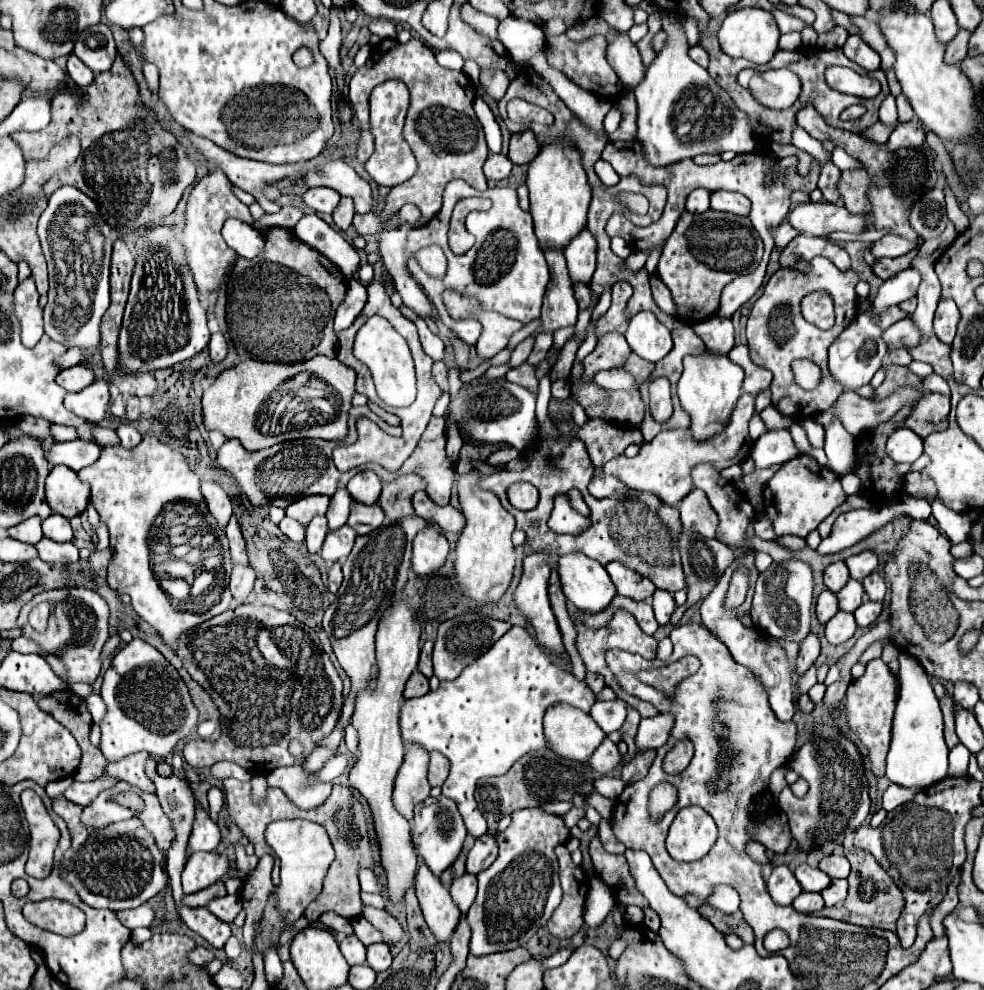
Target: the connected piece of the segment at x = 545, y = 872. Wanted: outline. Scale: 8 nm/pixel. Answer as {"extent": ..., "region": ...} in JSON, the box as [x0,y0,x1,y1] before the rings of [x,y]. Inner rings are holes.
{"extent":[467,809,569,955],"region":[[[521,809],[511,815],[511,825],[497,835],[499,857],[495,863],[477,875],[479,893],[473,907],[467,913],[471,925],[471,953],[473,955],[489,955],[499,951],[509,951],[525,945],[537,929],[541,929],[561,903],[561,885],[559,885],[559,865],[555,847],[569,841],[569,829],[565,831],[565,823],[559,815],[551,815],[543,809]]]}

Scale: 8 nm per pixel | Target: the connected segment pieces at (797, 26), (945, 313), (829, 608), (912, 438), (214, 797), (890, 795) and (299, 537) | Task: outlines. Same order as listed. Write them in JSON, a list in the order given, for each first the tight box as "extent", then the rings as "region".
[{"extent":[771,9,805,33],"region":[[[775,9],[775,11],[771,11],[771,13],[773,13],[773,17],[775,17],[775,21],[777,21],[777,25],[779,25],[779,31],[781,31],[781,33],[801,31],[801,29],[805,27],[805,23],[803,23],[801,19],[797,19],[797,17],[793,17],[793,15],[787,15],[787,13],[779,11],[779,9]]]},{"extent":[933,299,961,345],"region":[[[941,299],[939,307],[935,311],[935,321],[933,321],[935,335],[941,341],[945,341],[947,345],[951,345],[951,341],[955,337],[955,331],[957,331],[959,319],[961,319],[961,315],[959,315],[959,309],[953,303],[953,299]]]},{"extent":[817,589,839,625],"region":[[[825,589],[817,599],[817,619],[825,625],[837,611],[839,611],[839,605],[837,605],[835,593]]]},{"extent":[887,427,923,463],"region":[[[901,427],[889,435],[887,453],[895,463],[915,463],[923,453],[923,439],[911,429]]]},{"extent":[208,787,224,823],"region":[[[212,787],[208,791],[209,815],[211,819],[217,823],[218,813],[224,806],[224,793],[218,787]]]},{"extent":[883,783,921,811],"region":[[[891,783],[891,785],[887,787],[887,791],[883,793],[883,809],[885,809],[885,811],[893,811],[893,809],[897,809],[897,807],[909,803],[909,799],[913,799],[913,795],[915,795],[917,791],[921,791],[921,789],[919,789],[919,787],[915,787],[915,789],[905,789],[905,787],[899,787],[899,785],[893,785],[893,783]]]},{"extent":[279,517,305,541],"region":[[[285,517],[281,523],[279,523],[279,529],[291,539],[291,541],[303,541],[305,539],[305,527],[301,523],[297,523],[295,519],[291,517]]]}]

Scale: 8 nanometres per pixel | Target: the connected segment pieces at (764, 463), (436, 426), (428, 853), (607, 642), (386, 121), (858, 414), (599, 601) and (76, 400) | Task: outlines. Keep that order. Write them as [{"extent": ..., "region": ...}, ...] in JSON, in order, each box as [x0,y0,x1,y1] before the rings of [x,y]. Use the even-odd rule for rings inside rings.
[{"extent":[751,429,799,471],"region":[[[773,429],[773,431],[763,433],[751,449],[751,457],[753,457],[755,467],[759,471],[767,469],[775,463],[791,461],[793,457],[797,457],[799,454],[793,439],[791,439],[791,433],[787,429]]]},{"extent":[401,417,455,505],"region":[[[431,417],[425,433],[421,435],[419,445],[411,453],[411,457],[401,465],[403,473],[417,473],[427,479],[427,493],[429,497],[439,503],[447,505],[451,487],[455,481],[453,465],[445,457],[445,425],[443,417]]]},{"extent":[413,795,467,875],"region":[[[439,795],[431,805],[423,805],[419,819],[417,819],[417,809],[415,809],[415,833],[413,833],[413,843],[427,863],[427,867],[433,871],[433,875],[441,875],[461,853],[467,829],[465,823],[457,811],[457,805],[453,799],[447,799],[445,795]]]},{"extent":[575,609,659,717],"region":[[[621,609],[615,611],[615,615],[613,615],[613,619],[609,621],[609,625],[603,627],[603,629],[597,629],[597,631],[595,631],[595,629],[589,629],[587,625],[579,623],[579,621],[575,621],[575,627],[577,627],[577,649],[579,649],[581,657],[583,657],[583,663],[585,663],[587,671],[603,675],[606,685],[615,691],[618,698],[627,701],[633,709],[637,709],[637,711],[641,713],[641,717],[655,717],[659,711],[657,711],[651,703],[641,701],[641,699],[637,699],[637,697],[631,696],[623,691],[613,673],[611,673],[611,669],[607,667],[605,653],[607,653],[609,649],[625,649],[625,651],[629,651],[629,653],[639,653],[639,655],[643,655],[643,657],[655,657],[655,655],[657,655],[657,641],[655,641],[651,635],[647,635],[647,633],[641,631],[641,627],[637,625],[637,621],[633,619],[633,615],[629,615],[627,611],[621,611]]]},{"extent":[365,81,417,187],"region":[[[385,81],[377,85],[371,93],[371,135],[375,139],[375,151],[365,163],[365,171],[373,177],[373,181],[379,187],[395,187],[411,179],[417,171],[417,159],[409,147],[409,143],[403,139],[403,127],[405,127],[405,115],[409,111],[409,91],[405,83],[401,81]]]},{"extent":[813,387,923,437],"region":[[[903,387],[903,389],[897,389],[893,395],[889,395],[887,399],[883,399],[881,403],[877,403],[877,401],[863,399],[853,391],[843,391],[839,399],[827,411],[817,413],[813,421],[823,427],[829,427],[829,423],[833,421],[841,421],[843,427],[851,435],[857,437],[865,431],[871,431],[879,421],[893,417],[907,401],[911,401],[913,397],[921,397],[921,395],[923,391]]]},{"extent":[557,555,617,613],"region":[[[563,555],[557,569],[565,597],[581,611],[599,613],[617,595],[605,567],[585,555]]]},{"extent":[65,375,111,423],"region":[[[105,375],[103,379],[95,379],[89,387],[85,387],[79,393],[69,393],[65,397],[65,407],[73,411],[75,415],[91,421],[91,423],[101,423],[107,415],[109,409],[109,385],[111,377]]]}]

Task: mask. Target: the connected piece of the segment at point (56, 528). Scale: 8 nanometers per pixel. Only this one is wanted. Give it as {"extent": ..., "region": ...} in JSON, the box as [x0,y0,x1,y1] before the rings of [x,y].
{"extent":[43,515,73,541],"region":[[[51,515],[49,519],[43,521],[43,535],[53,541],[71,541],[73,529],[71,529],[71,523],[67,517]]]}

